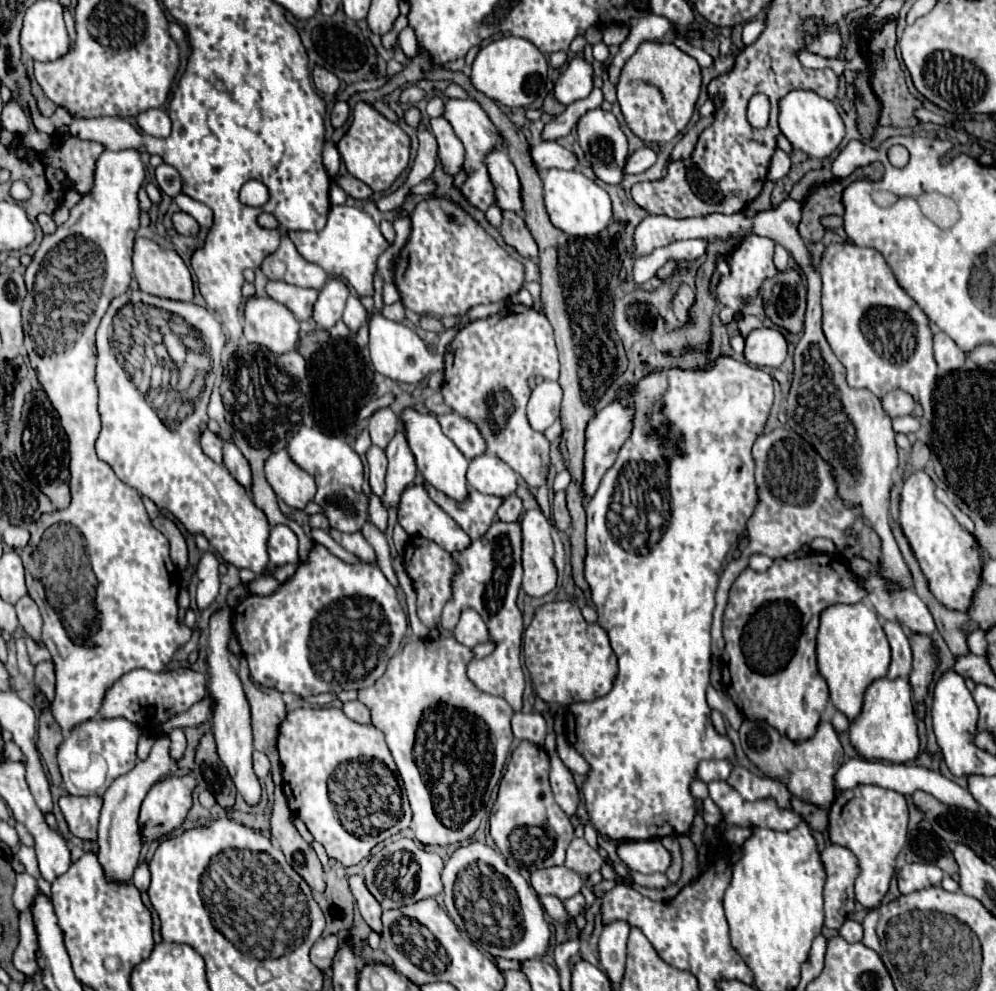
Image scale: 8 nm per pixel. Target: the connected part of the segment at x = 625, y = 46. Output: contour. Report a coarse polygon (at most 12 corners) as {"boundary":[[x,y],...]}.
{"boundary":[[662,15],[632,17],[628,39],[610,65],[616,85],[624,61],[642,41],[664,39],[670,21]]}

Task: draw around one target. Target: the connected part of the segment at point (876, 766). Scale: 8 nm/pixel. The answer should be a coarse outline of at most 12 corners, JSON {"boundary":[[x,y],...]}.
{"boundary":[[856,757],[836,773],[836,793],[864,783],[980,811],[966,789],[918,765]]}

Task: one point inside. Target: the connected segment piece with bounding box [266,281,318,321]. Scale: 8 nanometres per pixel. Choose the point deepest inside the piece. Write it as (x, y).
(300, 301)

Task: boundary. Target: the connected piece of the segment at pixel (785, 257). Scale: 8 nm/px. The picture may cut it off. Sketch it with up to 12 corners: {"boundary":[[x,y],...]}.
{"boundary":[[776,245],[774,265],[778,273],[786,271],[790,255]]}

